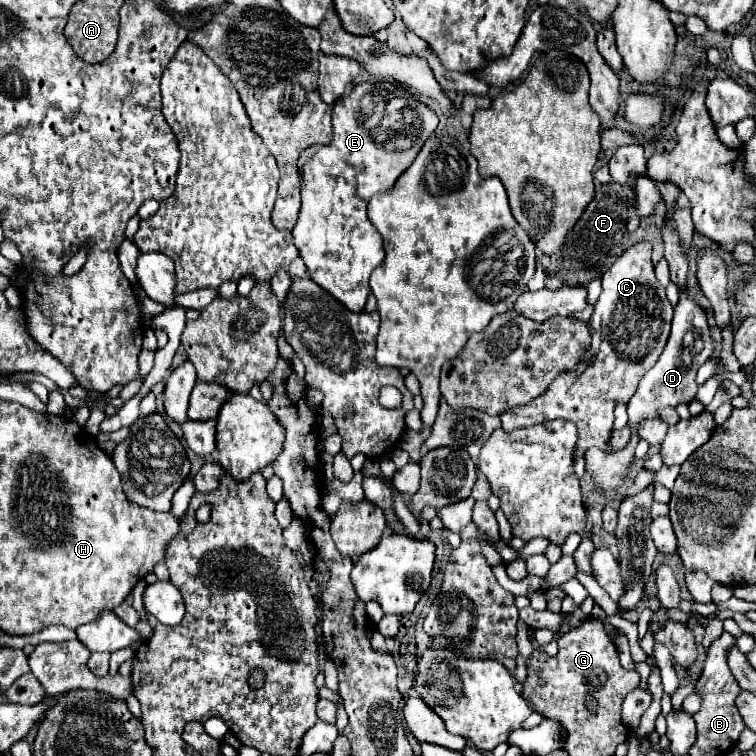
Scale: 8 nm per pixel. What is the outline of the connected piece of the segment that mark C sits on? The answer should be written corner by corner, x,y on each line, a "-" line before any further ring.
638,241
616,257
612,267
602,275
602,295
594,305
594,315
590,317
594,335
590,351
584,359
586,365
570,373
560,373
548,391
532,399
528,405
512,407
502,413
502,429
510,433
542,421
568,419
578,429
574,461
590,447
606,449
606,441
612,433
616,403
628,403
638,387
638,381
658,361
670,335
670,321
672,303
654,275
652,243

